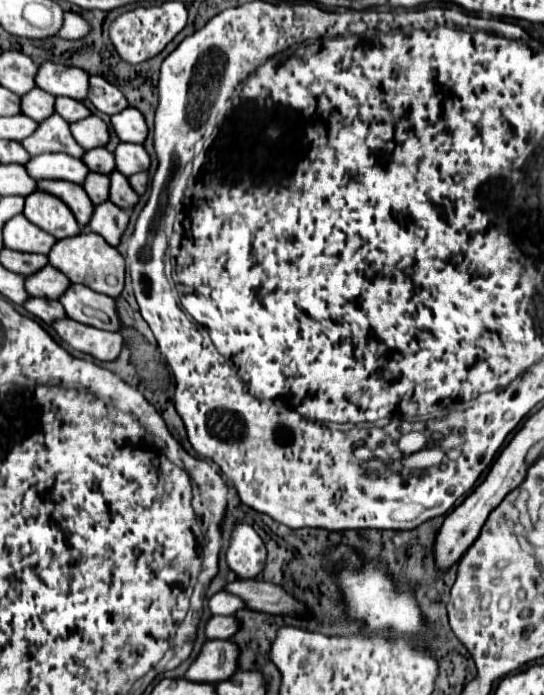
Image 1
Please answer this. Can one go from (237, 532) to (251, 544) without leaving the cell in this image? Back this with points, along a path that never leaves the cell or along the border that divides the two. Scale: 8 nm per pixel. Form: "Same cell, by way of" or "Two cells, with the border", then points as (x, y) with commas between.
Same cell, by way of (248, 533)

